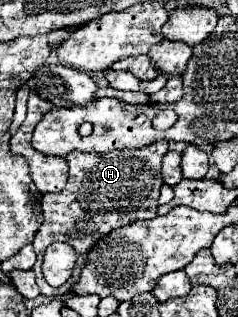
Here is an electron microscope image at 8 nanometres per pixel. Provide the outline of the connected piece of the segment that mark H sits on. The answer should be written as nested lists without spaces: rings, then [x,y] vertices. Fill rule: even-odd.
[[[156,141],[142,149],[116,149],[108,153],[82,153],[72,151],[68,153],[66,161],[70,165],[70,177],[62,193],[48,193],[42,199],[44,209],[44,225],[38,229],[34,237],[34,251],[36,251],[36,283],[46,297],[64,297],[72,289],[72,285],[80,279],[80,271],[84,267],[86,255],[92,249],[92,245],[108,235],[116,227],[130,225],[134,221],[146,221],[156,217],[158,209],[158,195],[162,187],[162,175],[160,175],[160,163],[162,157],[168,153],[168,141]],[[62,241],[76,249],[78,261],[74,269],[74,277],[68,279],[60,287],[50,287],[44,281],[42,275],[42,257],[48,245]]]

